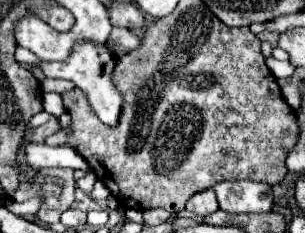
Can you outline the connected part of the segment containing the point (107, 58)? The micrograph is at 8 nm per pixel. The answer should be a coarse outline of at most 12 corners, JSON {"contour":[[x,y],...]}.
{"contour":[[76,45],[70,61],[40,63],[16,47],[16,61],[86,91],[100,121],[114,125],[122,97],[112,87],[118,55]]}

